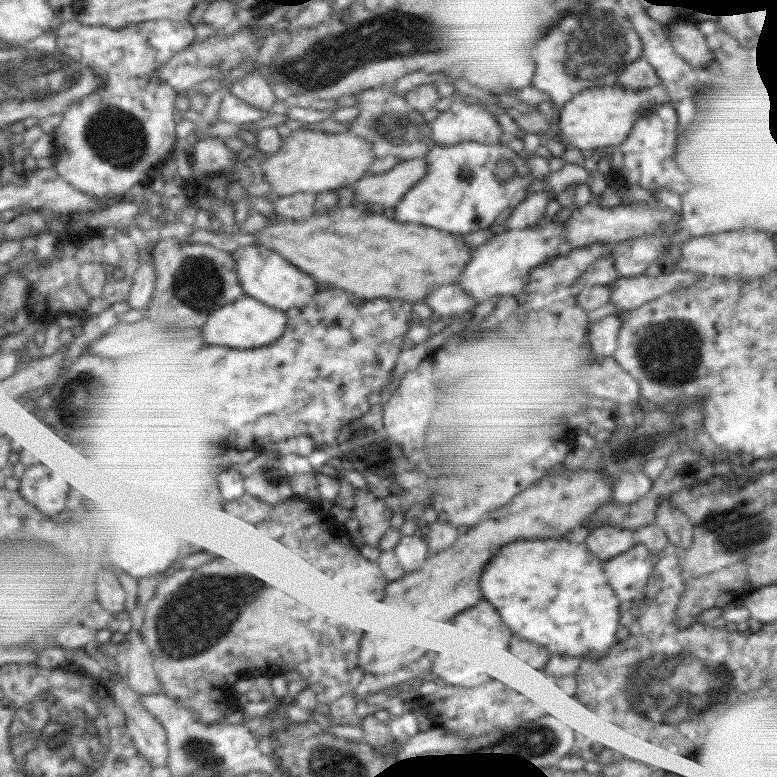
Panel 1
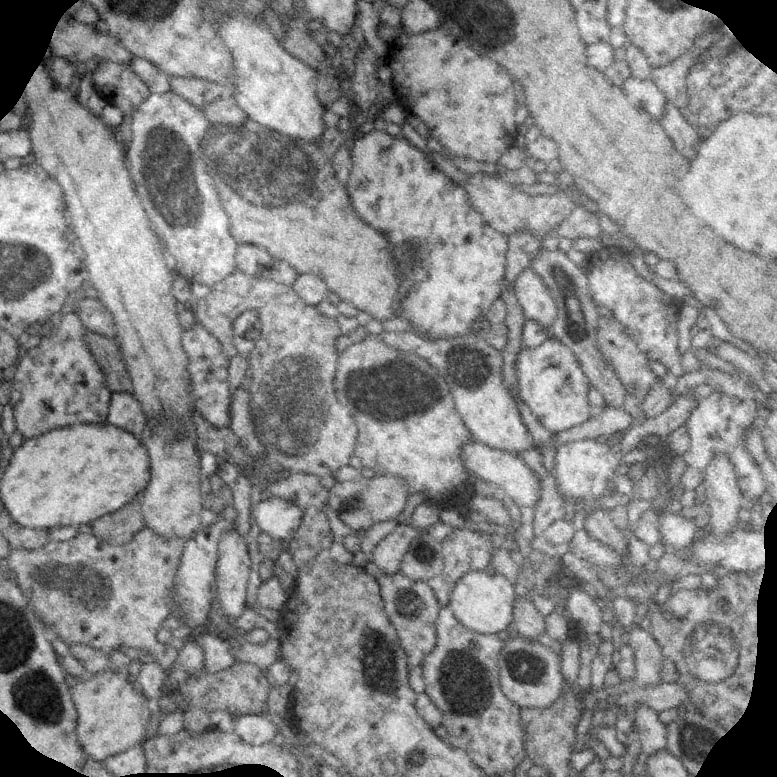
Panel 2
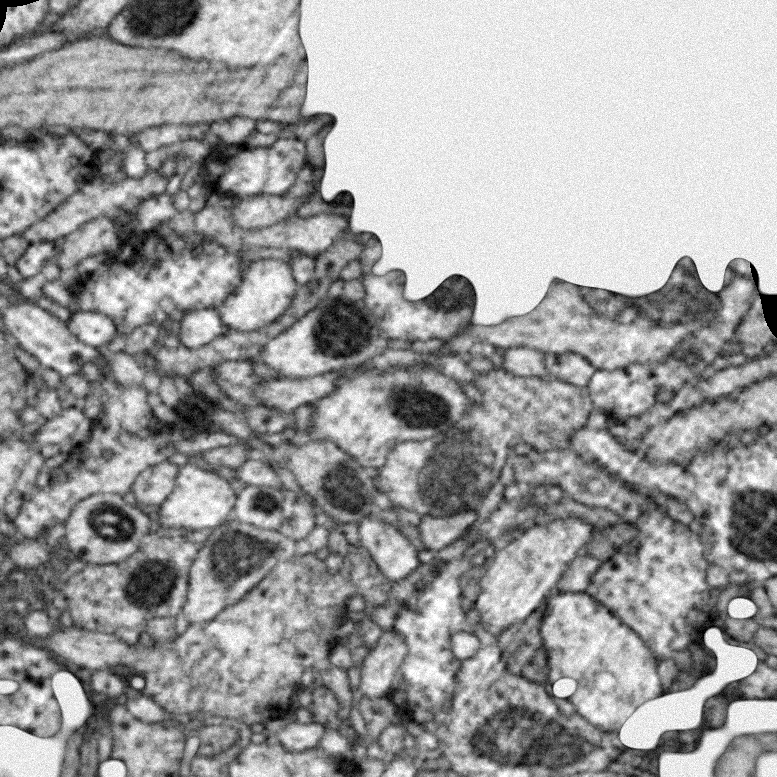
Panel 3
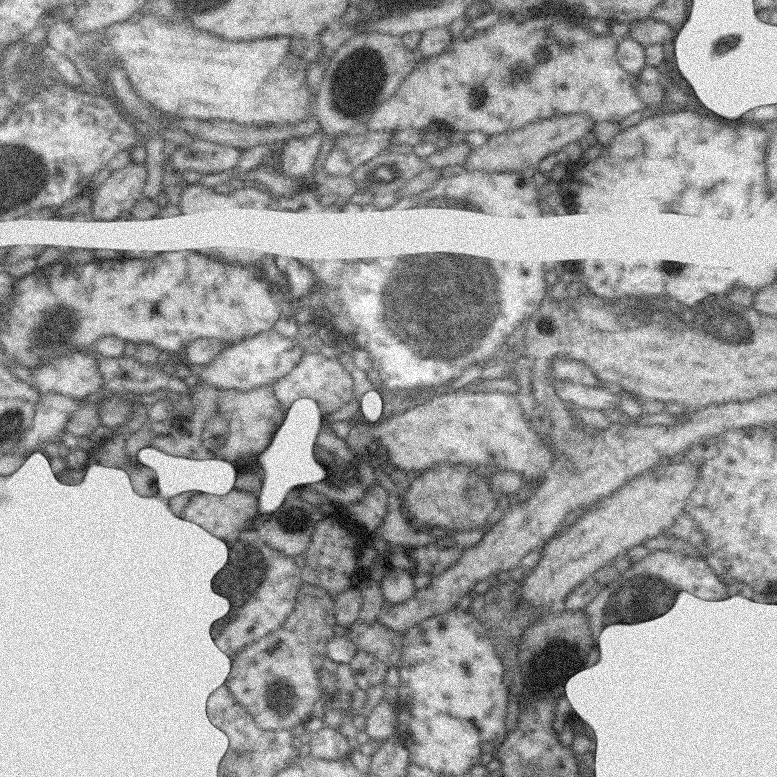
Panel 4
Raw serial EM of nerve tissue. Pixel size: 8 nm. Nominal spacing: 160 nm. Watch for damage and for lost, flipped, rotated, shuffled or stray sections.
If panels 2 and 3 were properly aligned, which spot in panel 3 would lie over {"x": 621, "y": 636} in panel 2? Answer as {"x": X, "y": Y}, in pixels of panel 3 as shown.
{"x": 53, "y": 446}

